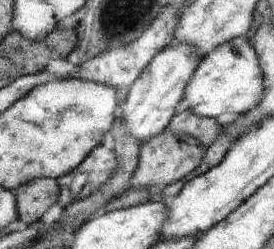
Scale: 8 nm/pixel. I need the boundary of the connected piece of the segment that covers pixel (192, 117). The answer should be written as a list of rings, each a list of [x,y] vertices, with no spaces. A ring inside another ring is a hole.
[[[191,111],[176,113],[164,129],[167,133],[183,133],[193,139],[197,139],[203,147],[208,148],[225,128],[220,125],[216,118],[201,117]]]

